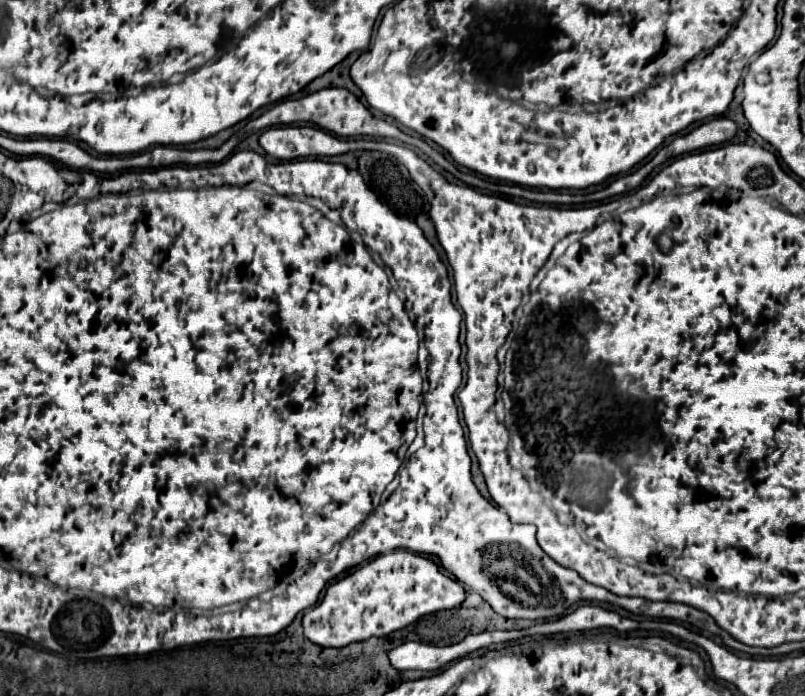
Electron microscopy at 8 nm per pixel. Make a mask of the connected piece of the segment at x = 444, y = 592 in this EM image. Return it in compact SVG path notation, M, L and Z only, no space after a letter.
M388 552L354 574L328 586L322 602L302 618L304 636L318 646L342 648L372 636L388 636L424 614L454 608L464 600L464 588L442 574L438 564L412 552Z

